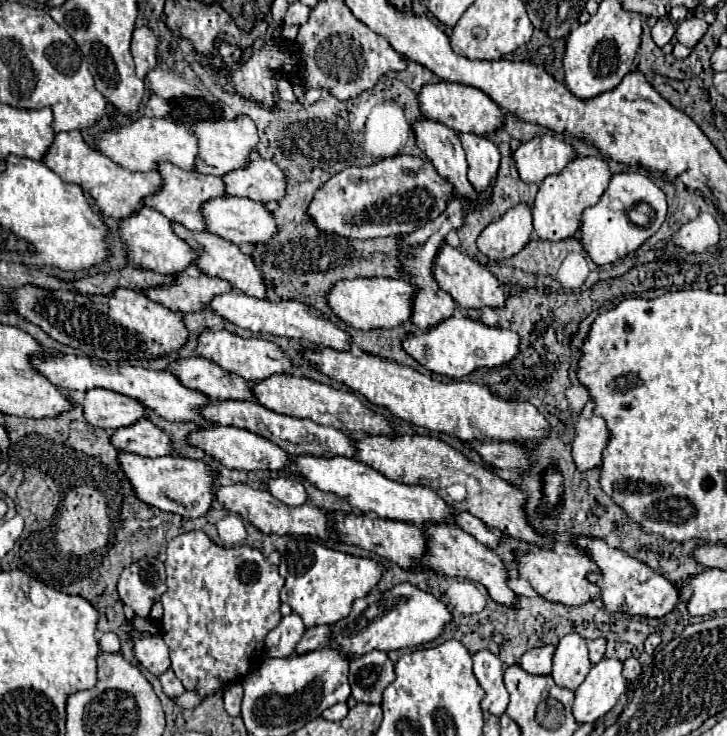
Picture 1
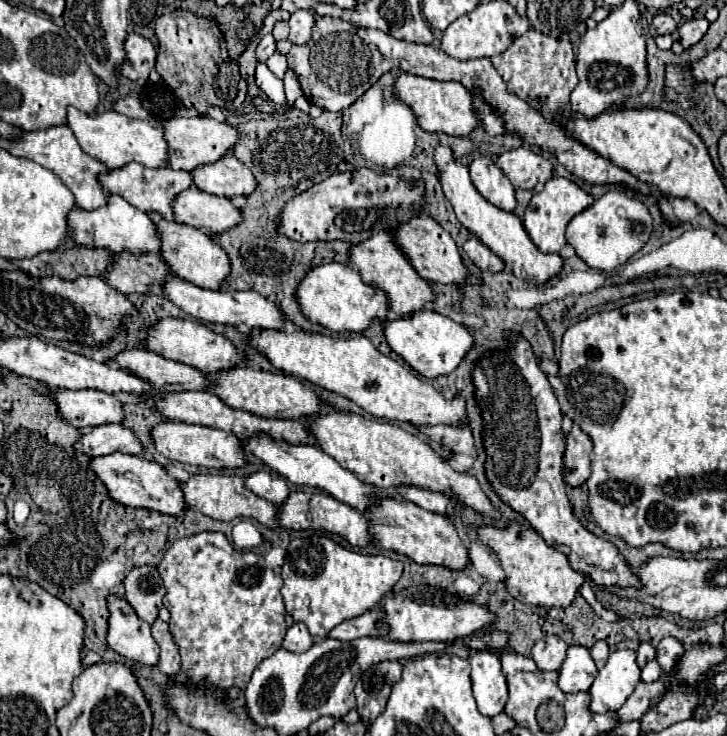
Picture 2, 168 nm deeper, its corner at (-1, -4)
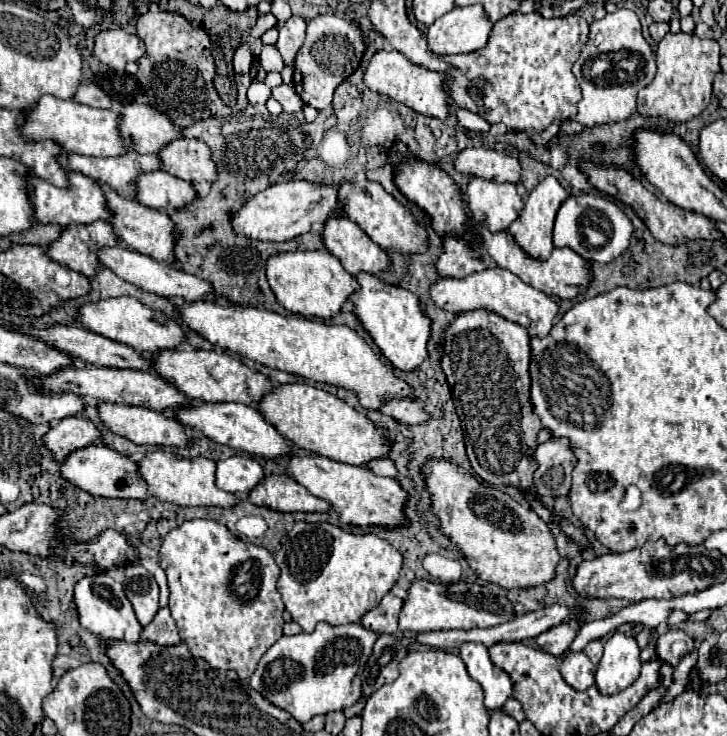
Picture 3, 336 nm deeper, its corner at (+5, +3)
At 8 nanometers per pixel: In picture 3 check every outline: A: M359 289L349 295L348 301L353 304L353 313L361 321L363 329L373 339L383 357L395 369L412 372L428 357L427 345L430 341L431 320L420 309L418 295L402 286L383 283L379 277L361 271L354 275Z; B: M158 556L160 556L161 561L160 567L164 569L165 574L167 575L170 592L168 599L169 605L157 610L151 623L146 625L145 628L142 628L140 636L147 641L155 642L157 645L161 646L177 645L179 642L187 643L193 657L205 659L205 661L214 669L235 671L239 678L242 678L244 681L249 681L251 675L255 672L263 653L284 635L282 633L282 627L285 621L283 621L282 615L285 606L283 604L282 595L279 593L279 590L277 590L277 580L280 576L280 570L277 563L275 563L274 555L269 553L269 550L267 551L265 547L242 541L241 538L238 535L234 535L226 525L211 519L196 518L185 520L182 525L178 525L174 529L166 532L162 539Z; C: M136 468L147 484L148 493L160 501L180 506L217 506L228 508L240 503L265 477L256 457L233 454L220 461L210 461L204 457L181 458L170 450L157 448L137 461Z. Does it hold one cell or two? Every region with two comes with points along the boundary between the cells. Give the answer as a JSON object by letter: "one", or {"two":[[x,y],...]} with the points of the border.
{"A":"one","B":{"two":[[168,605],[175,623],[181,641]]},"C":{"two":[[216,462],[214,482],[222,490],[233,492],[241,497]]}}

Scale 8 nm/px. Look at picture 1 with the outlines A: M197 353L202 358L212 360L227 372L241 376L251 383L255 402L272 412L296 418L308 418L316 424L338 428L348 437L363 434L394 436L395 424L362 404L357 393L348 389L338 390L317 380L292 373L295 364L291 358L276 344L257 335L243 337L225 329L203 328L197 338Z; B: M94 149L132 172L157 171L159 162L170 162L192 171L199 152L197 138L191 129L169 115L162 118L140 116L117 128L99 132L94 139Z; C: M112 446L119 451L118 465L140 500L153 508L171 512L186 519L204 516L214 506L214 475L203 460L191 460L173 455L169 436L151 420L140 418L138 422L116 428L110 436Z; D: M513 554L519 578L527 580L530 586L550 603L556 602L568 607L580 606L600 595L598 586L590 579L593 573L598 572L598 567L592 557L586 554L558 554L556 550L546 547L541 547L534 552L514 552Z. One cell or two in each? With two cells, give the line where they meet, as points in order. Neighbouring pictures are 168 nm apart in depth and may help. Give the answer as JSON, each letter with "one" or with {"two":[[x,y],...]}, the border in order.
{"A":{"two":[[292,373],[275,373],[251,383]]},"B":"one","C":{"two":[[119,451],[128,451],[147,457],[171,454]]},"D":"one"}

